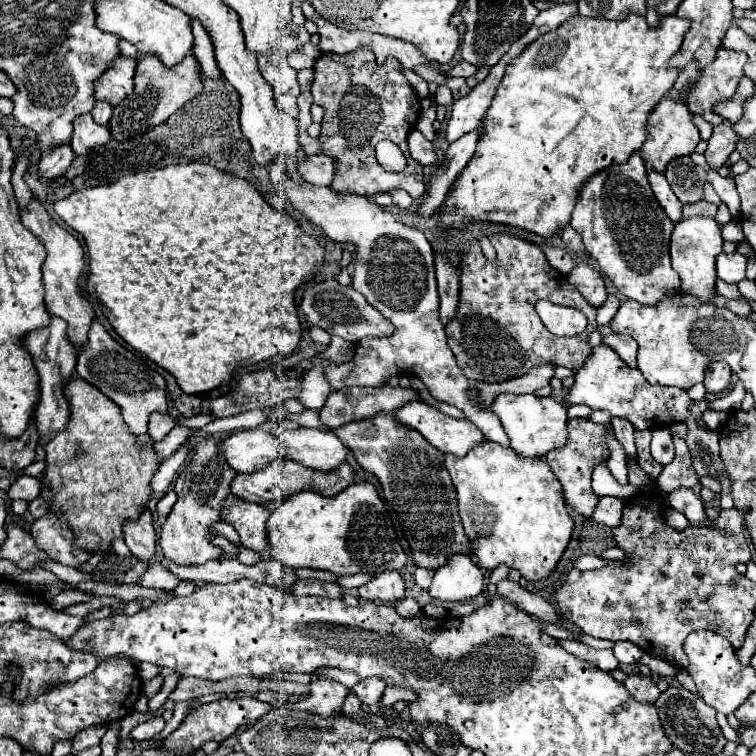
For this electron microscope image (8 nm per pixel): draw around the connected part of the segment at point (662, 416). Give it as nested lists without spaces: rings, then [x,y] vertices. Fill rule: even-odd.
[[[600,343],[598,347],[594,347],[590,361],[586,361],[586,365],[574,375],[574,387],[570,389],[566,403],[568,405],[584,403],[592,411],[606,409],[612,415],[628,419],[636,429],[658,429],[680,423],[684,417],[688,417],[690,415],[688,407],[692,399],[688,397],[686,391],[678,387],[662,387],[648,383],[640,369],[630,369],[614,353],[614,349]]]

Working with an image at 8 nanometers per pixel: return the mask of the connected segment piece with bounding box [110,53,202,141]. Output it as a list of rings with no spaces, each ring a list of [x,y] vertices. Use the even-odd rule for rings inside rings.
[[[150,53],[142,55],[134,75],[134,89],[130,97],[124,97],[122,103],[114,107],[114,115],[110,119],[110,133],[116,141],[124,141],[136,135],[146,133],[148,129],[166,121],[174,111],[182,109],[184,103],[194,99],[202,91],[200,81],[200,65],[194,55],[184,57],[174,69],[166,69],[158,57],[150,57]]]

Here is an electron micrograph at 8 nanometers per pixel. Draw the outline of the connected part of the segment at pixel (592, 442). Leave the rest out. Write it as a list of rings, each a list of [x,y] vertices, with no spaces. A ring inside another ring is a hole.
[[[570,419],[568,421],[568,443],[566,447],[552,451],[546,455],[546,463],[550,465],[552,473],[558,477],[564,493],[566,505],[570,505],[576,513],[584,515],[586,519],[592,517],[594,505],[598,503],[598,495],[594,495],[592,485],[590,485],[590,475],[598,463],[608,461],[610,449],[606,447],[606,435],[612,433],[612,425],[598,425],[592,423],[590,419]]]

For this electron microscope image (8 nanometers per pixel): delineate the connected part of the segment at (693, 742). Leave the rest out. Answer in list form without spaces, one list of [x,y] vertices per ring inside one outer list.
[[[670,687],[664,691],[658,701],[654,703],[662,721],[662,727],[668,735],[668,739],[684,753],[720,753],[726,745],[726,739],[722,735],[722,729],[716,721],[716,711],[708,707],[698,695],[686,691],[684,687]]]

